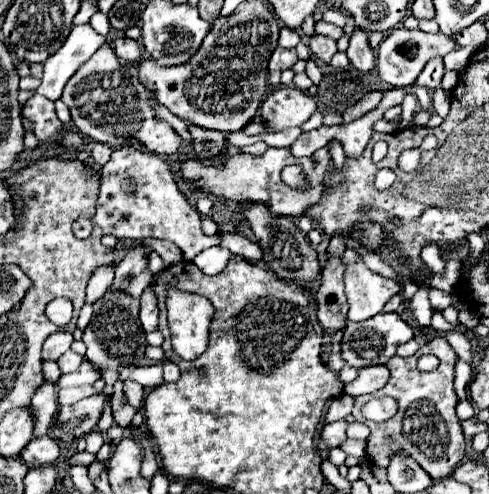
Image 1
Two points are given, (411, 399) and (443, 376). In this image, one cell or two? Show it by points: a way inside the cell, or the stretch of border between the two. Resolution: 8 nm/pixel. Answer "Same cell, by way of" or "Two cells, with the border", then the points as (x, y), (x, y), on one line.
Same cell, by way of (426, 389)

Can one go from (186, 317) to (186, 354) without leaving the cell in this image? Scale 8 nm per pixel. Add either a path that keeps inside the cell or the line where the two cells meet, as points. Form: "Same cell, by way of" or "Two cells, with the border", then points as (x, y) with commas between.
Same cell, by way of (185, 336)

